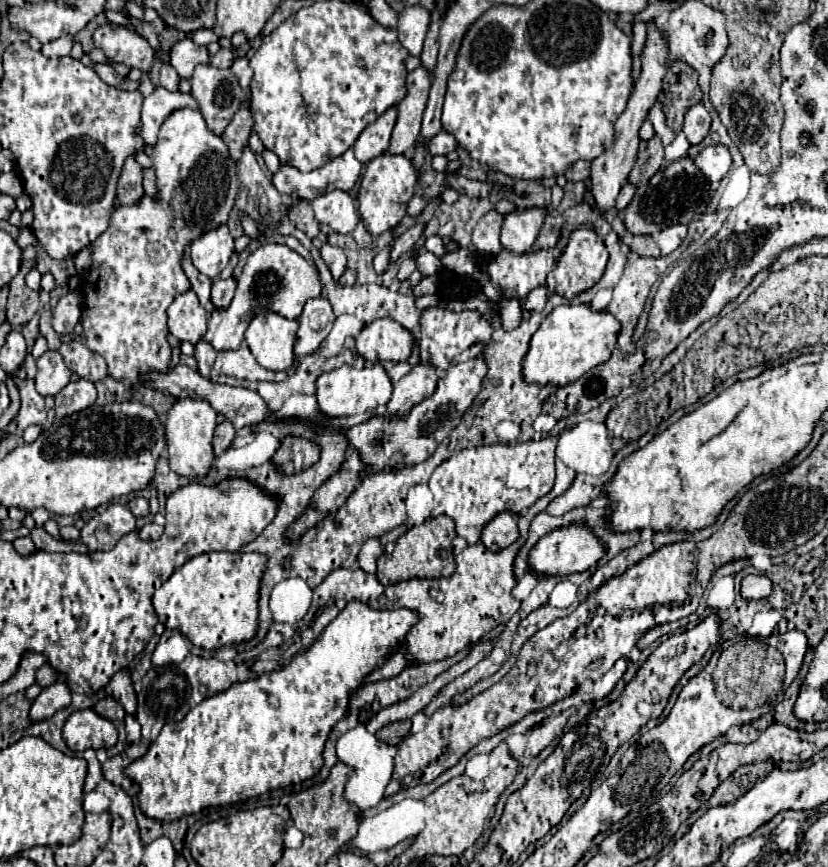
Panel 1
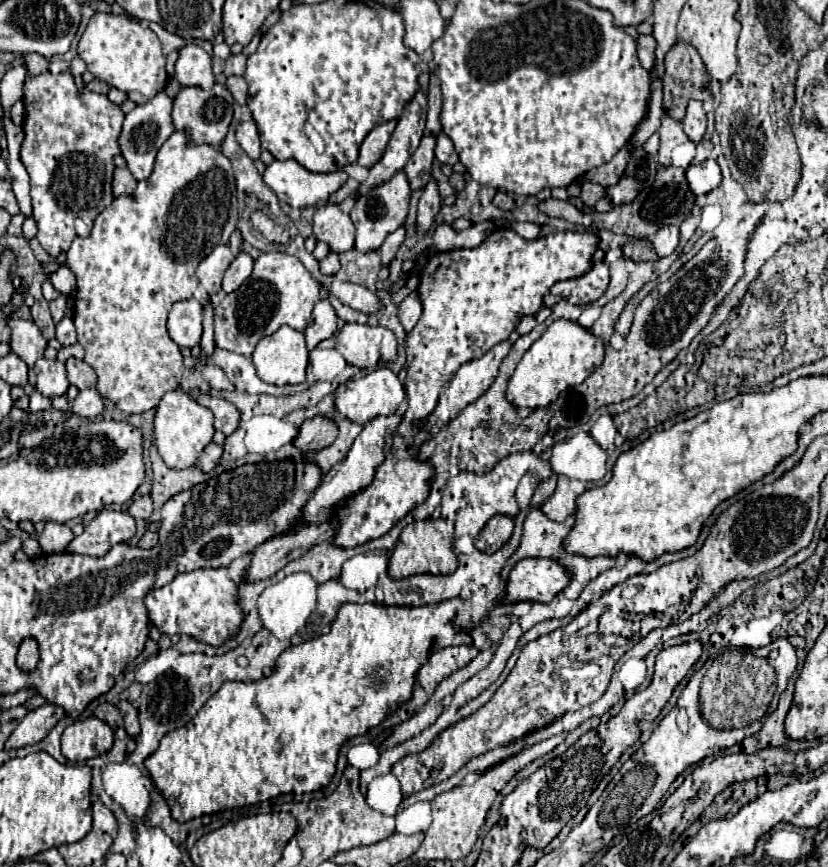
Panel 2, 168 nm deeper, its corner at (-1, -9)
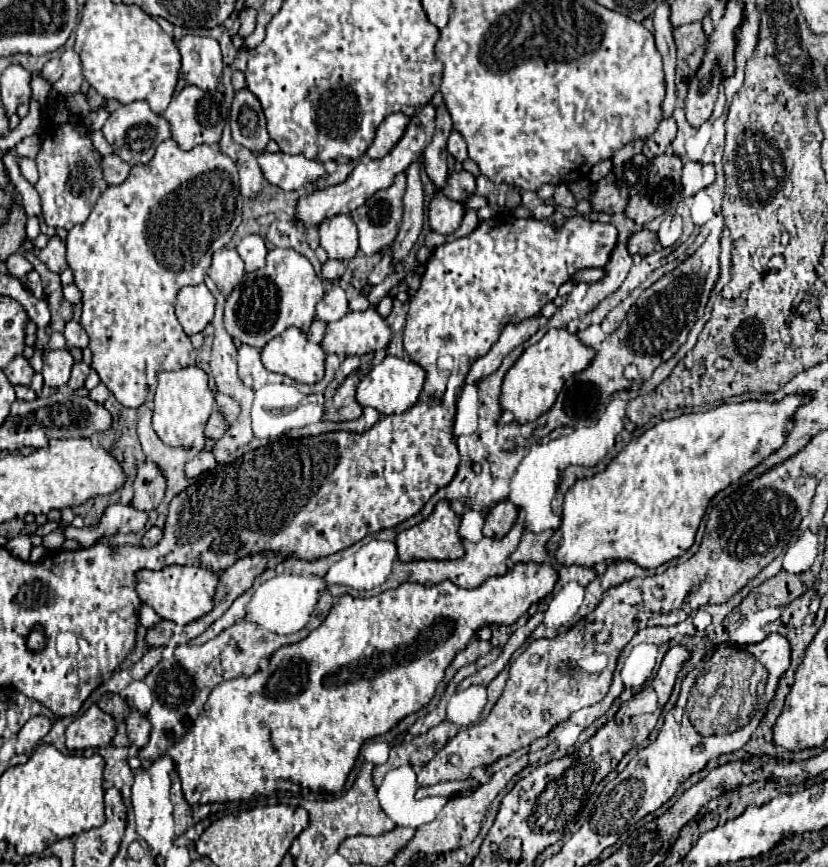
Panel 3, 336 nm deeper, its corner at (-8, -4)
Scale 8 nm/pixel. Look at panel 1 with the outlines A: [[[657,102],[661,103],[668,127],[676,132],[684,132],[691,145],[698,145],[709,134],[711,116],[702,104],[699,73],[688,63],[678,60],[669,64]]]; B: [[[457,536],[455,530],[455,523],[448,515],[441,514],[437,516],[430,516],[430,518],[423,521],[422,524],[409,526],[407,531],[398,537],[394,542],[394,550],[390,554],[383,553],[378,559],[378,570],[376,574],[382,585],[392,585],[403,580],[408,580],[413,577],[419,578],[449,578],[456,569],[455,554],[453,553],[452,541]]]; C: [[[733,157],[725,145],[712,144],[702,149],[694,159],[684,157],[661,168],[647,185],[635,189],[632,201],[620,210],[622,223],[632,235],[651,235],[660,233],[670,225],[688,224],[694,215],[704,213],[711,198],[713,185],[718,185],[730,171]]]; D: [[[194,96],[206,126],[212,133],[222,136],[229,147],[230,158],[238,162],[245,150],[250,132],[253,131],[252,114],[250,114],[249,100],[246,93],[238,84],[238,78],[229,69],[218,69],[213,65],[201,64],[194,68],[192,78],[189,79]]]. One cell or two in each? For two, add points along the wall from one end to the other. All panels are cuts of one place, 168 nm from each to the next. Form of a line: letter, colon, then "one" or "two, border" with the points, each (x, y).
A: two, border (701, 102), (694, 104), (683, 115), (681, 129)
B: one
C: two, border (693, 159), (695, 166), (712, 185)
D: two, border (247, 98), (240, 104), (220, 135)

